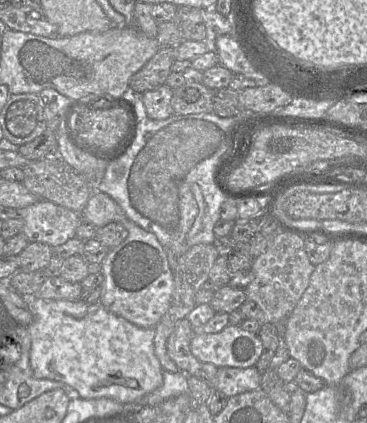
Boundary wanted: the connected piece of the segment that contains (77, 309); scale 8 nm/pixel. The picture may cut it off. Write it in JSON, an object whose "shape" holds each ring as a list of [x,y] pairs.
{"shape":[[[37,297],[27,298],[29,310],[33,315],[32,323],[27,327],[31,338],[30,367],[36,379],[49,379],[60,381],[74,396],[83,399],[110,398],[122,404],[134,403],[143,396],[158,389],[163,383],[163,369],[154,353],[154,328],[140,328],[106,310],[100,302],[85,304],[78,301],[44,300]]]}

